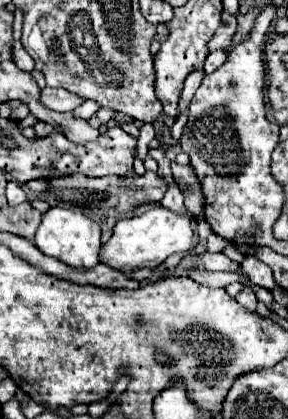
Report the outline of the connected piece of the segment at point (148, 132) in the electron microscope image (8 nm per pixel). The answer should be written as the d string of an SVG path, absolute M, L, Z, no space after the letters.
M145 123L140 128L140 135L137 141L138 157L144 161L148 156L149 144L155 138L154 126L151 123Z

